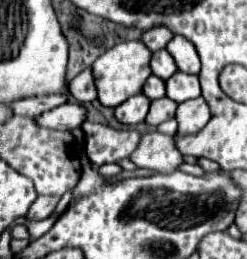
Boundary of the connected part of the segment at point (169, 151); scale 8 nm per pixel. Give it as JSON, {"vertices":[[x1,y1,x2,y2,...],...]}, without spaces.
{"vertices":[[148,131,140,137,138,147,130,155,130,161,136,167,146,167,156,173,172,173,182,163,182,155,178,155,170,135]]}

